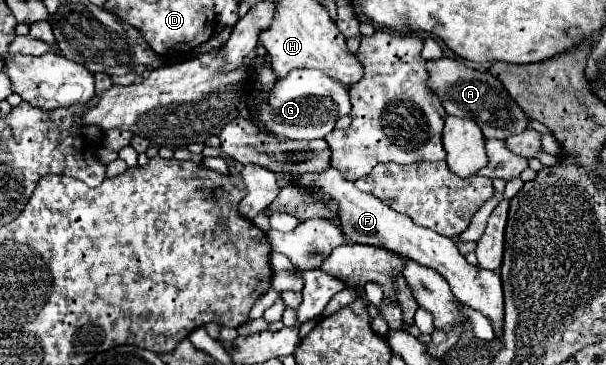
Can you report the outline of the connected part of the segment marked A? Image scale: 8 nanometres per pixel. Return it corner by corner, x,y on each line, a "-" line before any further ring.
451,58
429,60
427,70
429,70
429,86
439,94
447,114
475,120
485,138
505,140
507,136
519,134
527,128
527,116
523,114
523,110
513,102
503,84
489,72
473,70
463,62

